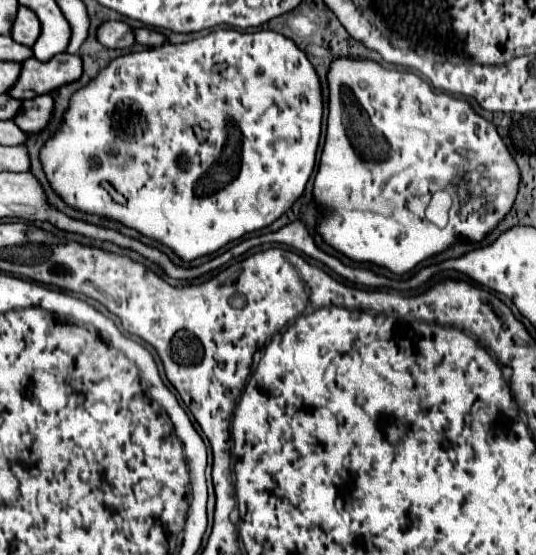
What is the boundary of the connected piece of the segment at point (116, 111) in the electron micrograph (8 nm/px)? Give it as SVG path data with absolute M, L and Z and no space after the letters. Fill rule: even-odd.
M219 29L187 43L165 43L161 47L147 48L145 51L127 53L123 57L113 59L105 69L97 73L95 79L91 79L85 87L77 89L71 95L69 107L63 113L63 123L41 147L39 161L43 165L51 189L71 209L83 211L87 215L99 215L129 229L135 229L139 231L139 235L155 239L157 243L171 249L181 261L191 263L199 257L217 253L219 249L223 249L235 239L241 239L247 233L255 233L263 227L269 227L301 197L315 167L315 155L321 137L321 115L323 101L317 73L307 61L305 53L291 39L273 31L239 33L235 29ZM107 187L115 187L115 191L119 191L127 201L115 203Z

